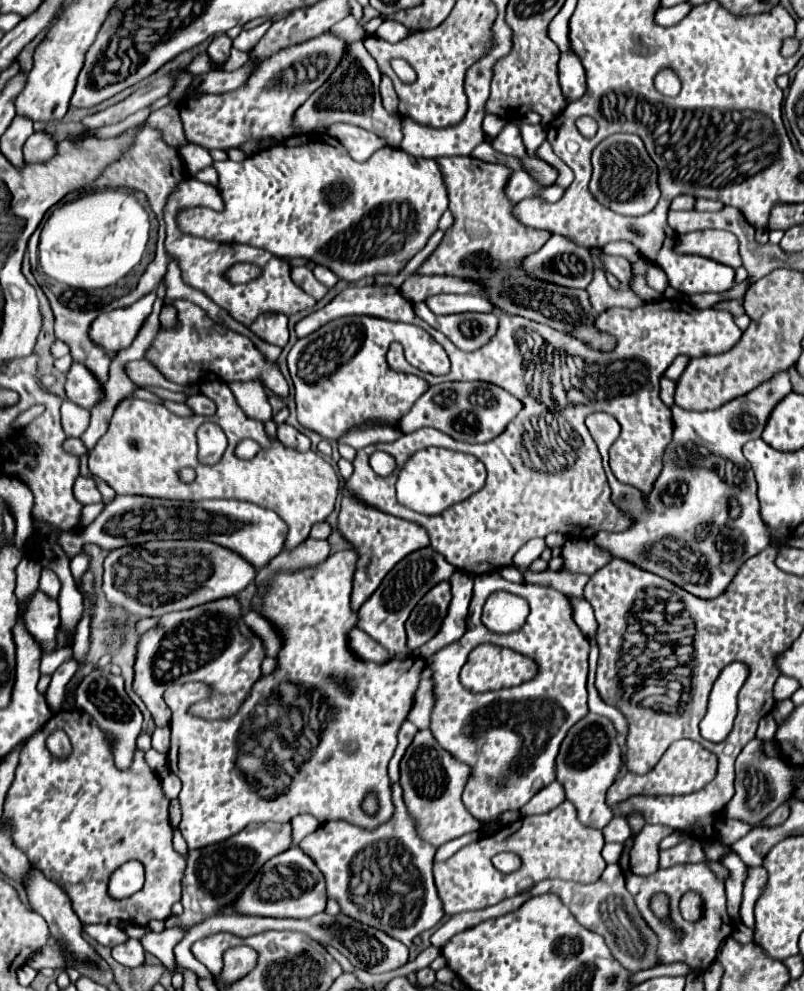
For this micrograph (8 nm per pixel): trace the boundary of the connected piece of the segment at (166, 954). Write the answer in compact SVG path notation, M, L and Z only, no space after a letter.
M173 927L173 929L165 929L163 933L155 933L150 932L139 941L141 941L141 945L145 947L145 951L149 951L151 955L155 955L165 967L169 967L169 971L173 973L175 971L175 967L177 967L177 963L175 963L175 955L173 955L173 949L175 949L175 945L181 941L181 937L183 937L183 929L179 929L179 927Z

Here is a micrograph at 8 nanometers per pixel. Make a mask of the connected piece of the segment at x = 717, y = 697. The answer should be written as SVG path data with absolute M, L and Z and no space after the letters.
M731 663L717 677L709 695L709 711L701 721L701 735L707 741L725 741L737 715L737 696L747 679L747 665Z

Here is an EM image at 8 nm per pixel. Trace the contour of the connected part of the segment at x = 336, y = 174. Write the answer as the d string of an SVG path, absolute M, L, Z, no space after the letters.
M299 133L293 135L277 145L271 145L251 157L247 157L243 163L235 163L235 161L223 161L223 163L213 163L217 173L219 173L219 193L225 201L225 211L223 213L213 213L213 211L183 211L183 215L179 215L179 227L183 227L183 231L191 233L191 235L199 235L205 239L219 239L219 241L237 241L237 243L251 243L253 247L263 247L267 251L271 251L273 255L279 255L281 259L293 259L293 257L307 257L313 263L325 265L329 267L333 273L337 273L339 279L353 279L359 281L365 275L371 277L375 275L375 271L399 271L399 267L403 267L403 263L407 263L407 259L411 259L411 255L415 255L417 251L421 251L427 243L427 239L437 231L437 221L441 219L443 211L449 205L447 199L447 189L443 183L443 175L439 171L439 165L435 163L435 159L419 159L413 157L409 153L405 153L403 149L391 149L391 147L383 147L379 151L375 151L367 161L359 163L355 159L349 157L347 149L331 135L327 133Z

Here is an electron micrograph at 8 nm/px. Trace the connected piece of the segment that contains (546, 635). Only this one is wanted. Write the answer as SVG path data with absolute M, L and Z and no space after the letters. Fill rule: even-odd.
M497 571L485 573L483 577L477 575L473 581L475 581L475 587L473 587L473 599L469 605L465 635L459 641L451 643L449 647L439 649L427 661L427 665L435 671L433 679L435 679L435 695L437 695L435 715L431 719L431 731L443 749L447 749L455 759L465 761L473 767L473 777L469 779L469 783L463 791L463 803L465 803L467 811L475 819L479 819L481 823L497 825L505 811L521 809L525 803L529 803L529 799L537 791L541 791L545 785L549 785L555 779L555 757L559 753L559 743L565 739L571 725L575 725L579 719L583 719L589 711L587 709L587 689L585 689L589 641L581 633L577 623L571 619L571 603L563 593L549 589L549 587L541 587L541 585L509 583L503 577L499 577ZM497 589L517 591L517 595L527 597L531 613L527 617L527 623L515 633L497 635L481 623L481 609L483 609L489 593L497 591ZM482 643L493 643L493 645L513 649L521 655L527 655L529 659L535 661L537 675L527 683L521 683L521 685L509 687L509 689L499 689L499 691L473 693L473 691L465 689L459 681L459 669L467 661L467 655L471 653L471 649Z

